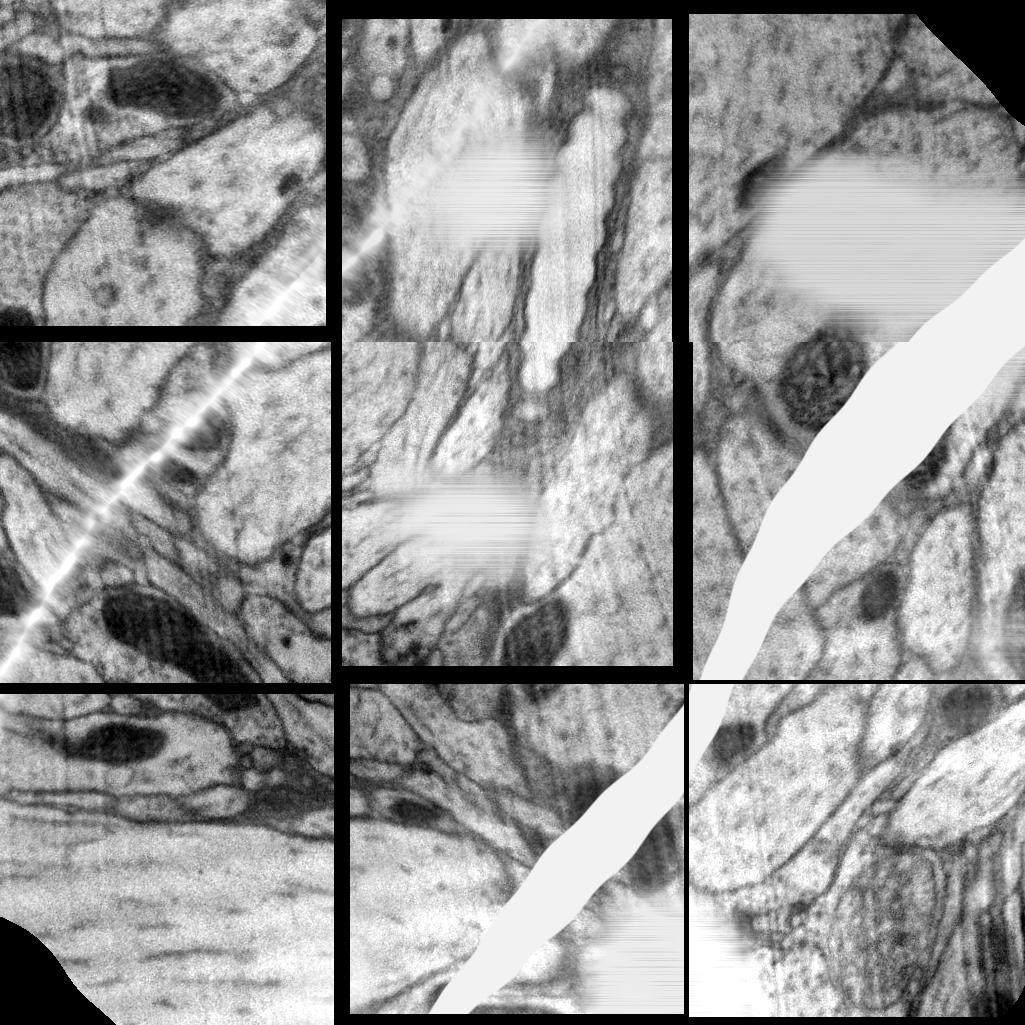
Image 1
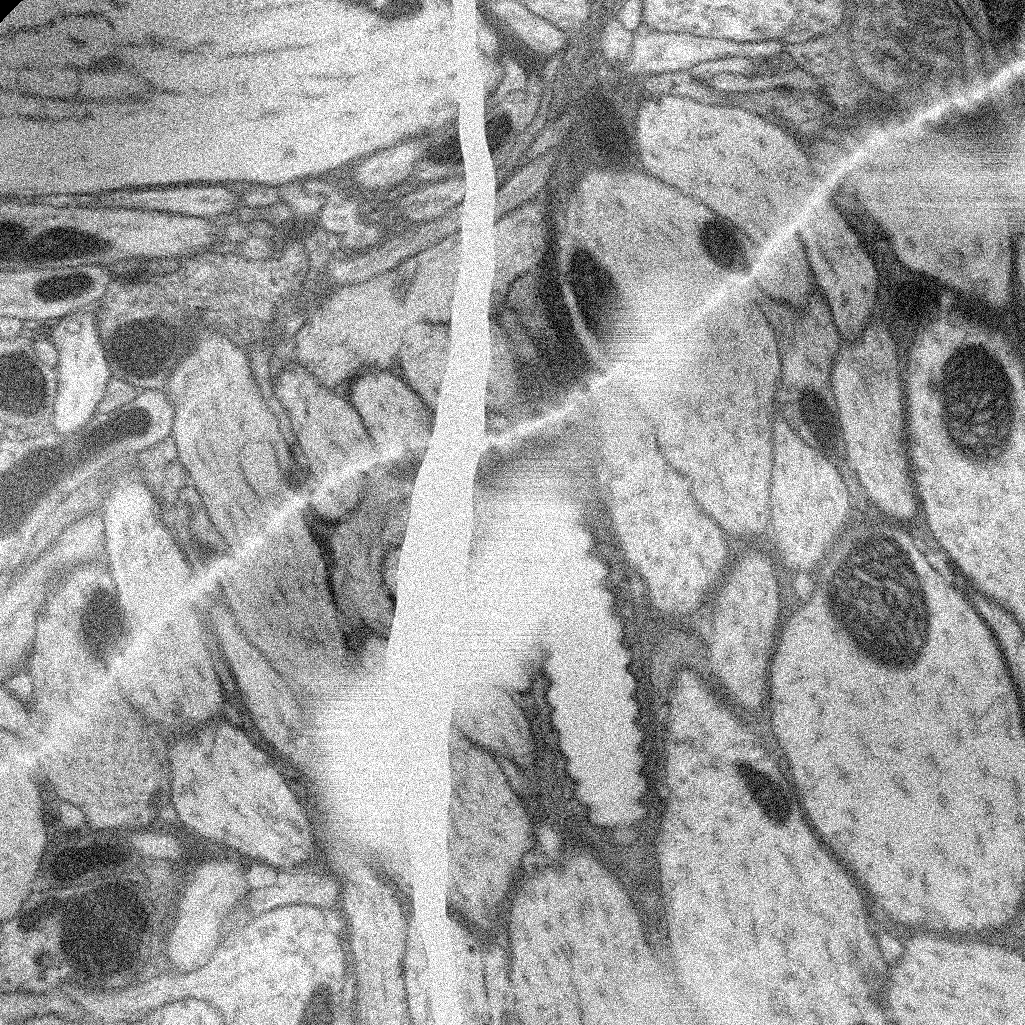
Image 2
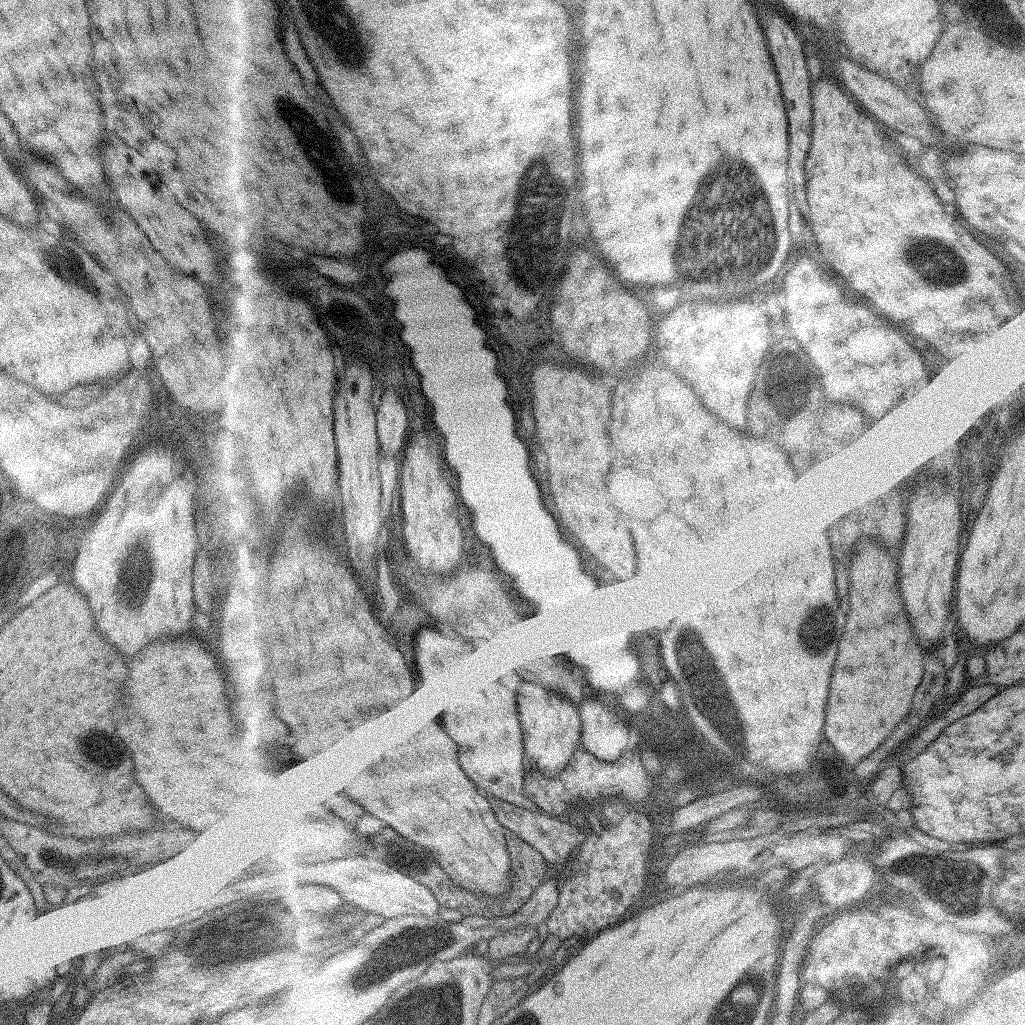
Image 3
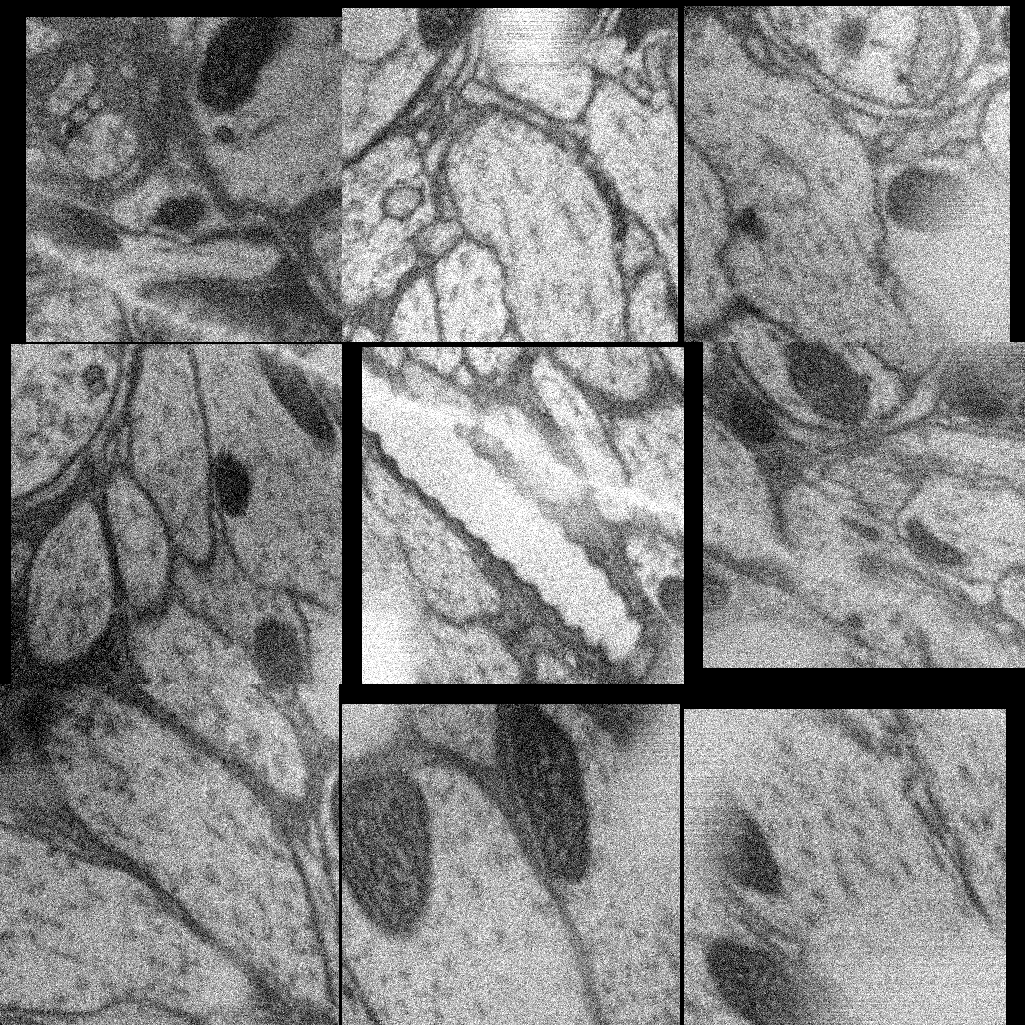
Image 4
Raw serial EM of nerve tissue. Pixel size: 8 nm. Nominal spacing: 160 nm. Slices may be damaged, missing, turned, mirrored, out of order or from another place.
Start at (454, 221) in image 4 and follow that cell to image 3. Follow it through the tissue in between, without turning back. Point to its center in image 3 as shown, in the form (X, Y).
(548, 835)

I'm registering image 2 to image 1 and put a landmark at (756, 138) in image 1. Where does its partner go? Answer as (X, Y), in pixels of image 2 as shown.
(769, 875)

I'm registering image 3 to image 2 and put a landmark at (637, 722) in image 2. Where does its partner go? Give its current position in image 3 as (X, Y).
(453, 280)

